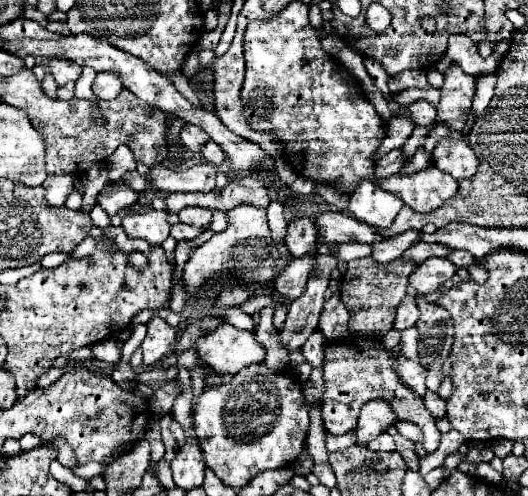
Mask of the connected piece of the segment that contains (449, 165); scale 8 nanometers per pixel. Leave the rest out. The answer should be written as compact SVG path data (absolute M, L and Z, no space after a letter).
M442 138L436 144L432 152L432 162L442 172L452 174L456 180L474 176L478 168L478 158L472 146L464 140L452 140L452 138Z

